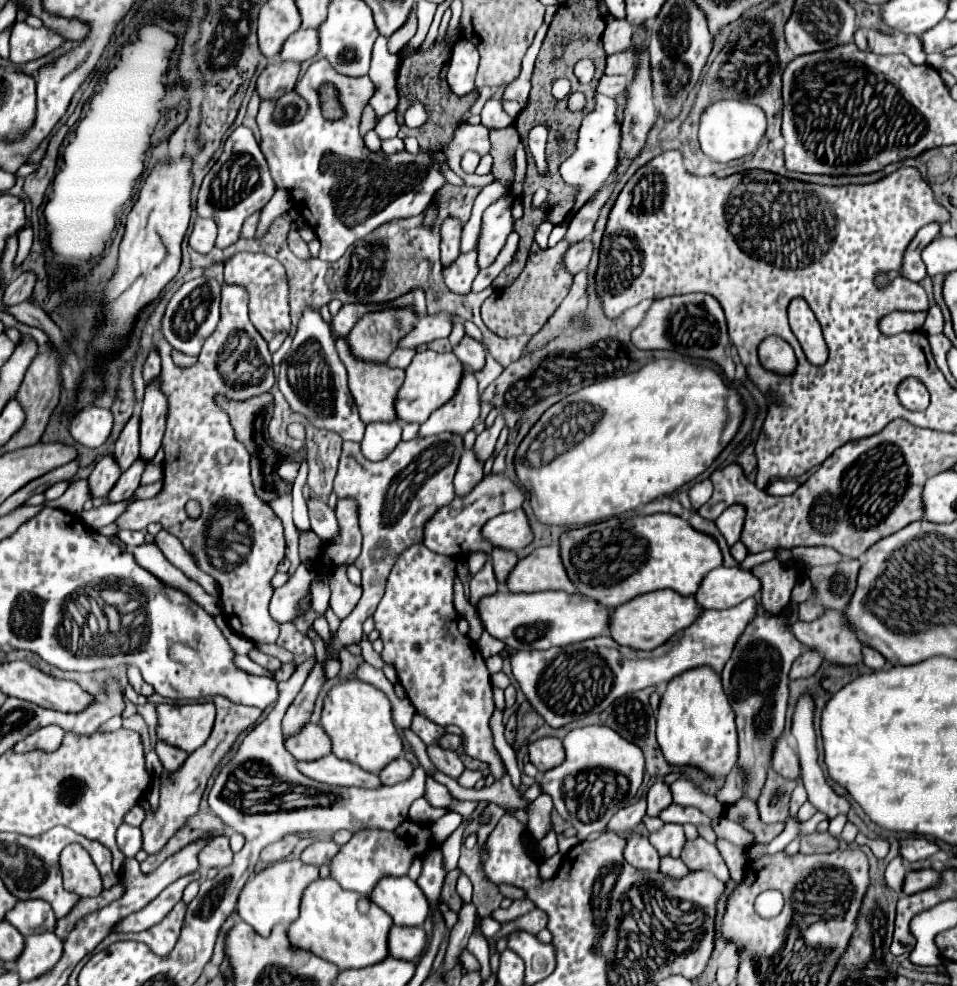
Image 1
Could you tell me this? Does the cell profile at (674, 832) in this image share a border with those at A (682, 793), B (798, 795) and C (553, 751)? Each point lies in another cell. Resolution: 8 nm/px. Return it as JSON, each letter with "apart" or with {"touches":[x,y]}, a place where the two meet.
{"A":"apart","B":"apart","C":"apart"}

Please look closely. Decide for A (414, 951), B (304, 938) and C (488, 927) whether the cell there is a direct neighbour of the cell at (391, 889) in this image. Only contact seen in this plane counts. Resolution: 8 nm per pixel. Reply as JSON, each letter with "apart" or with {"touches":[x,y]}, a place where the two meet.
{"A":{"touches":[406,926]},"B":{"touches":[382,910]},"C":"apart"}

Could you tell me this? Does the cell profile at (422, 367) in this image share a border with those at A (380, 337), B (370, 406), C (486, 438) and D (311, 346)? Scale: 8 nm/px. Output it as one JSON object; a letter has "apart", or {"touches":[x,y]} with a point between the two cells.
{"A":"apart","B":{"touches":[397,396]},"C":"apart","D":"apart"}

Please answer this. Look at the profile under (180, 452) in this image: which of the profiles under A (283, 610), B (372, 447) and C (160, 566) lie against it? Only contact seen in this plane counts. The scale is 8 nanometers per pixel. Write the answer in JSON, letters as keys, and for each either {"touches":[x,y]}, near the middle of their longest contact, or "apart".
{"A":{"touches":[269,610]},"B":"apart","C":{"touches":[220,605]}}

